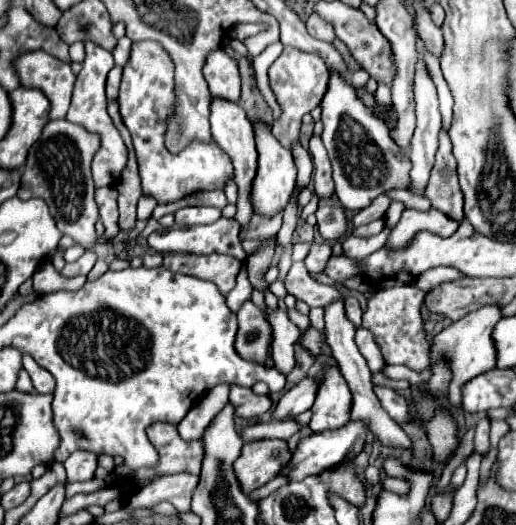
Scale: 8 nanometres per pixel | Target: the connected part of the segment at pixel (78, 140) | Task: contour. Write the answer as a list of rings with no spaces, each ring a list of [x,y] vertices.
[[[49,121],[43,127],[41,137],[33,143],[27,155],[25,169],[21,173],[21,187],[17,191],[19,199],[41,197],[49,205],[55,217],[57,229],[63,235],[73,237],[83,249],[93,249],[97,241],[95,221],[97,205],[93,201],[93,179],[91,179],[91,159],[99,149],[99,137],[85,131],[83,127],[69,121]]]

